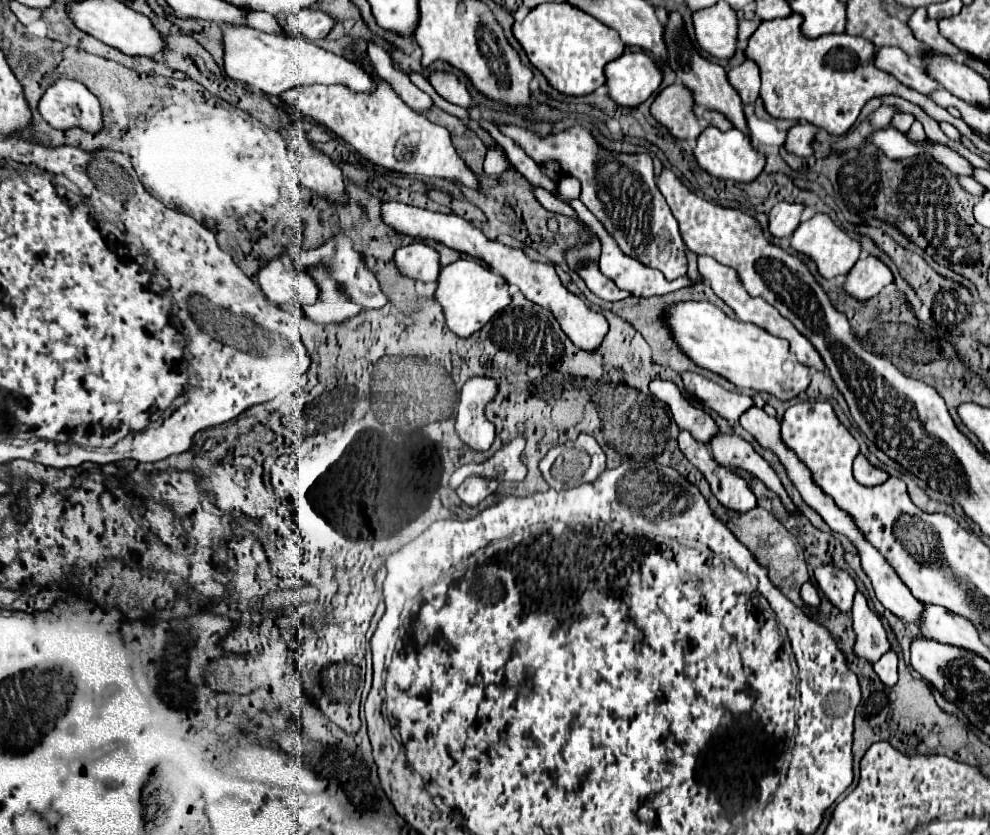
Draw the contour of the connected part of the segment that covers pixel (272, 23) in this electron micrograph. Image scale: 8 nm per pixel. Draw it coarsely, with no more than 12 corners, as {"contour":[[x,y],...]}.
{"contour":[[249,12],[247,24],[263,32],[285,32],[271,14]]}

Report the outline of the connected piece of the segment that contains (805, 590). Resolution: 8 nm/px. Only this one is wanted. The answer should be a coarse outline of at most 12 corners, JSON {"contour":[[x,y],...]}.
{"contour":[[811,582],[801,588],[801,598],[809,606],[819,606],[819,590]]}

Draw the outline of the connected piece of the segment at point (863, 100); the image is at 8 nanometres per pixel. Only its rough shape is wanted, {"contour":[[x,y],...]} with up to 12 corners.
{"contour":[[763,22],[747,58],[773,118],[845,134],[903,84],[859,36]]}

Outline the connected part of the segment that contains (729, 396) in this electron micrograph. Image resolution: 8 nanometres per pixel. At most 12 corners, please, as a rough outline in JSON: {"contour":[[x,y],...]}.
{"contour":[[681,372],[685,390],[729,424],[753,400],[717,382]]}

